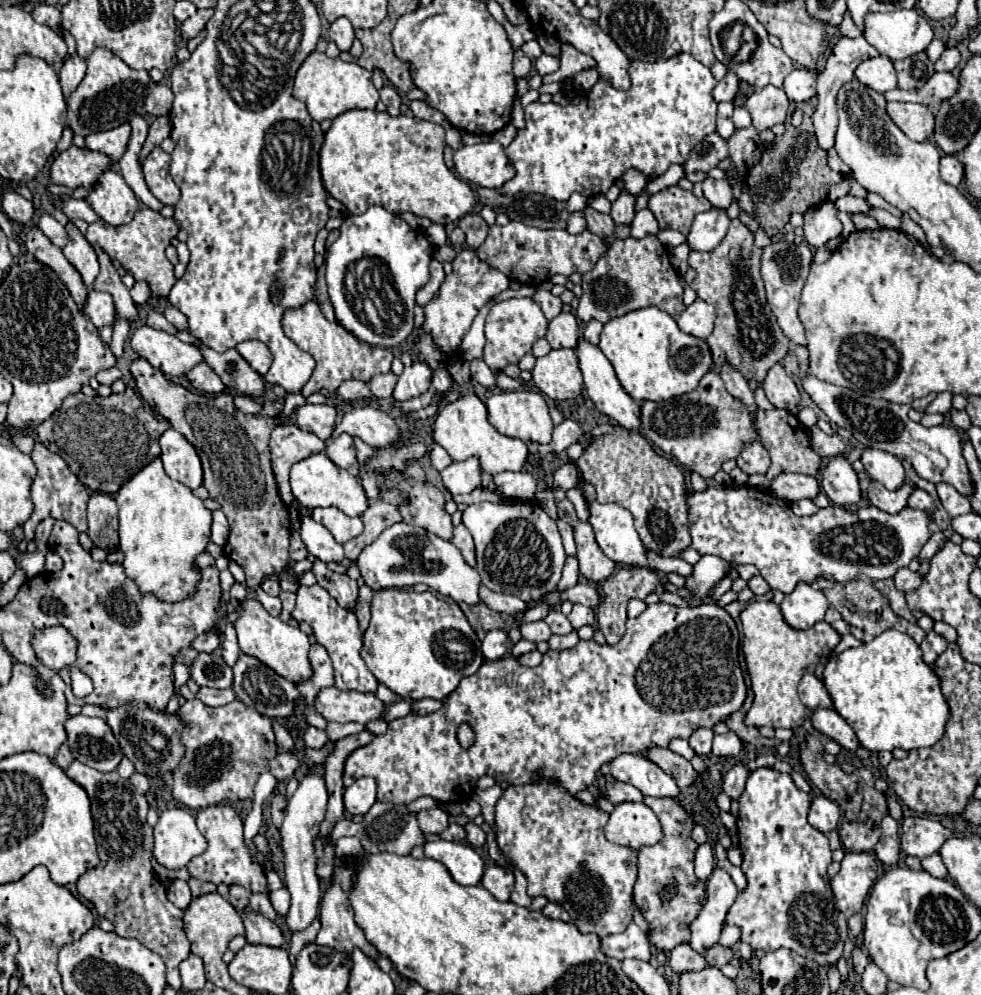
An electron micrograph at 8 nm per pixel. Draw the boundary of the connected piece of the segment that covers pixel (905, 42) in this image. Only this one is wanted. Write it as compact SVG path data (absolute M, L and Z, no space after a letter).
M912 8L912 10L898 10L898 12L886 12L886 14L878 14L878 12L868 14L864 36L882 56L888 56L890 60L904 60L904 58L910 58L912 54L924 52L934 38L934 30L924 18L924 14Z

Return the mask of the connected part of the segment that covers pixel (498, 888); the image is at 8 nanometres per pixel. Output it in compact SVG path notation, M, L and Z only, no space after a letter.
M490 866L480 882L486 890L492 892L494 898L498 898L500 902L508 902L510 892L514 888L514 876L510 872L506 872L502 866Z

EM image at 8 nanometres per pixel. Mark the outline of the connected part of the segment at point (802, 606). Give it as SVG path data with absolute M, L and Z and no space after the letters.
M798 584L792 594L784 596L780 610L788 626L794 630L808 630L824 620L828 600L820 590L814 590L808 584Z

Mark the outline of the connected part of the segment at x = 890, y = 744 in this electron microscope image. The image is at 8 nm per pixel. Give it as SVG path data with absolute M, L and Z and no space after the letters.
M886 630L874 640L860 644L858 648L850 648L842 654L832 656L824 668L822 680L834 702L834 710L852 726L858 742L870 752L934 746L944 736L944 724L950 716L950 710L940 692L940 680L934 670L924 664L920 646L908 634L902 634L898 630Z

